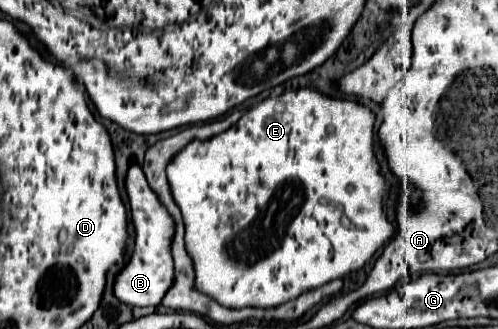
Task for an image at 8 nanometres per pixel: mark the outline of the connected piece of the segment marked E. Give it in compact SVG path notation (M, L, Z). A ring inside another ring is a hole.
M313 89L287 91L279 97L269 97L245 113L229 131L213 137L211 141L191 141L167 167L167 179L173 191L173 197L183 213L185 221L185 243L187 251L195 263L195 289L213 297L223 307L241 309L241 307L277 307L285 301L299 297L303 291L321 287L333 279L341 279L347 273L361 269L371 255L387 243L395 227L389 223L383 199L387 193L385 179L379 173L379 163L375 157L375 137L373 137L373 113L361 103L347 99L329 99Z

